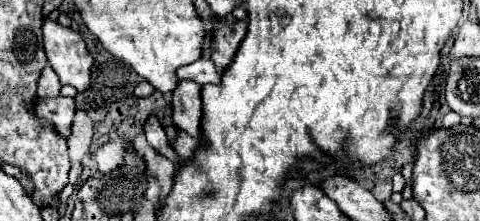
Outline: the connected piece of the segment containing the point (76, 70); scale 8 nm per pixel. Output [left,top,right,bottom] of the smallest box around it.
[43,18,95,92]

